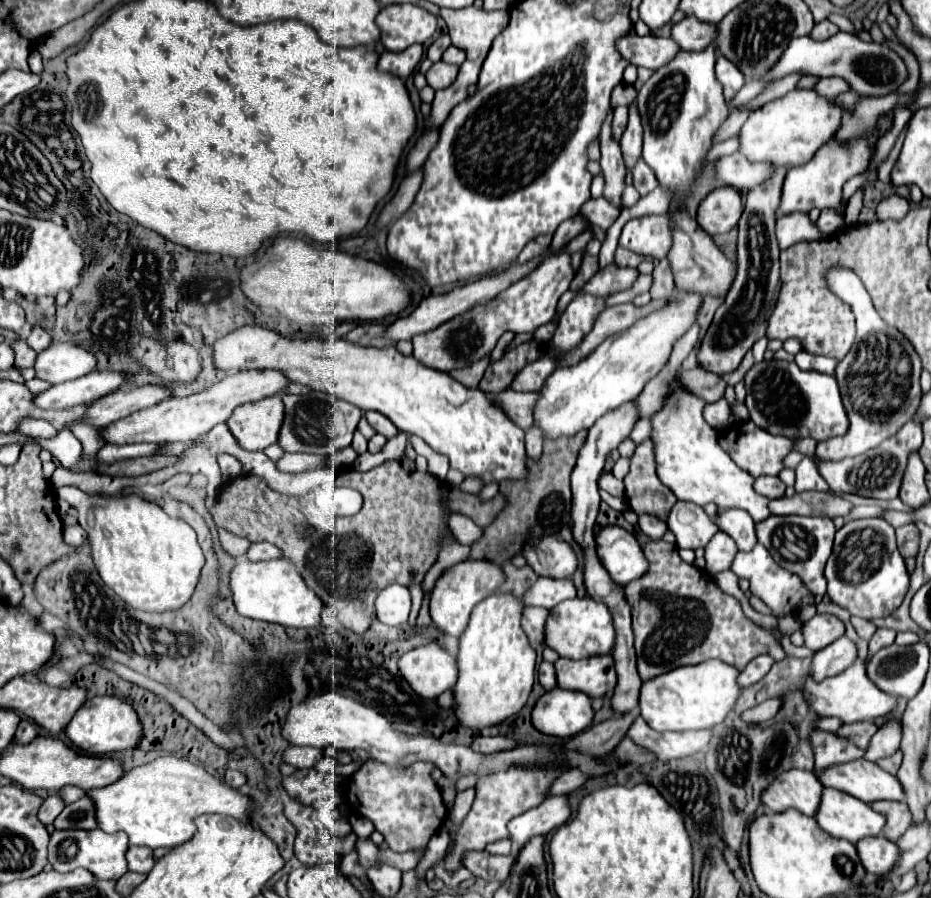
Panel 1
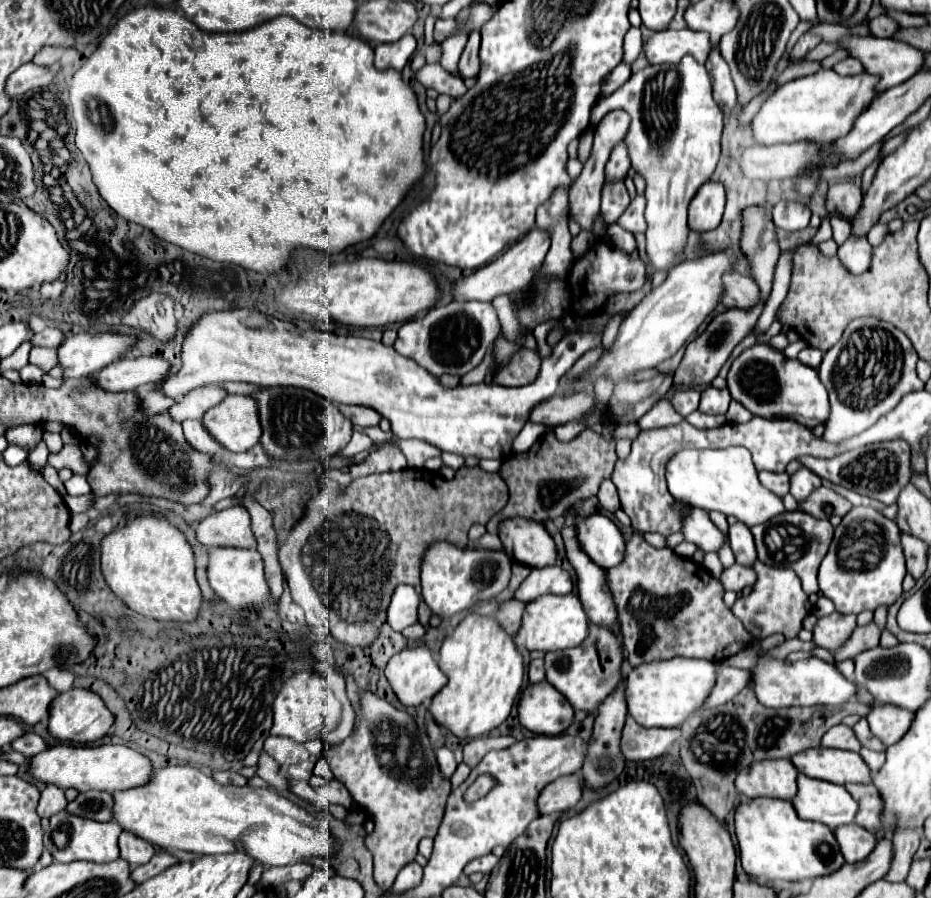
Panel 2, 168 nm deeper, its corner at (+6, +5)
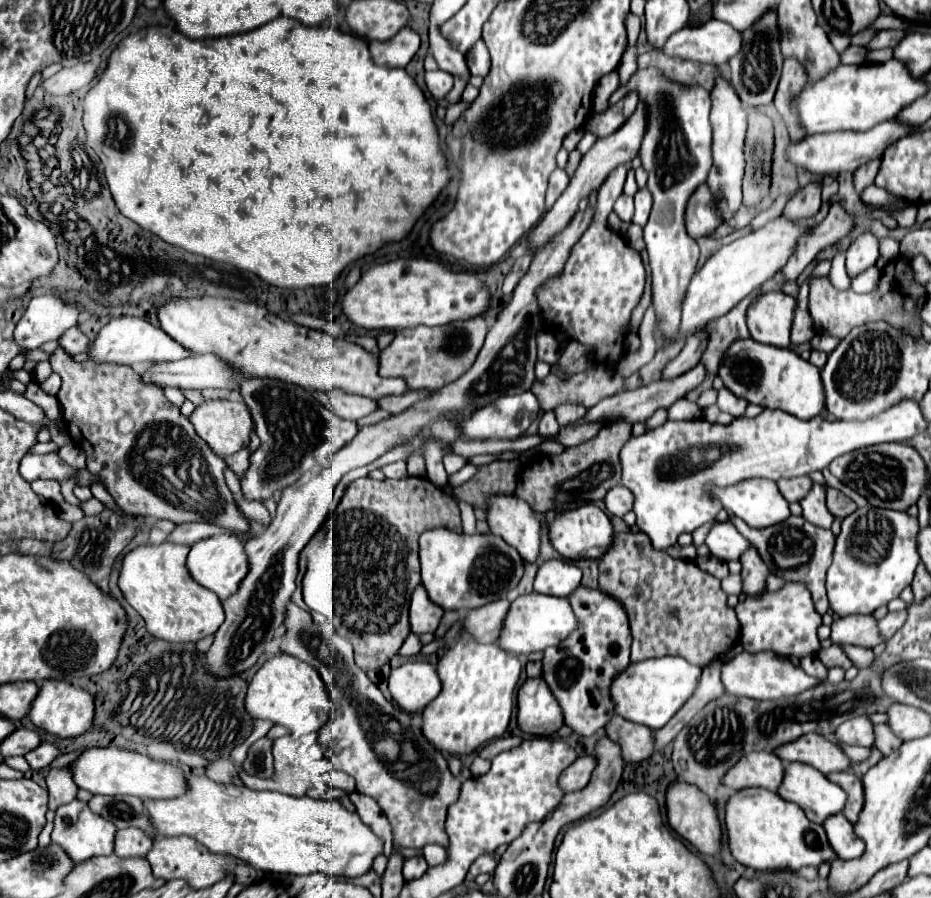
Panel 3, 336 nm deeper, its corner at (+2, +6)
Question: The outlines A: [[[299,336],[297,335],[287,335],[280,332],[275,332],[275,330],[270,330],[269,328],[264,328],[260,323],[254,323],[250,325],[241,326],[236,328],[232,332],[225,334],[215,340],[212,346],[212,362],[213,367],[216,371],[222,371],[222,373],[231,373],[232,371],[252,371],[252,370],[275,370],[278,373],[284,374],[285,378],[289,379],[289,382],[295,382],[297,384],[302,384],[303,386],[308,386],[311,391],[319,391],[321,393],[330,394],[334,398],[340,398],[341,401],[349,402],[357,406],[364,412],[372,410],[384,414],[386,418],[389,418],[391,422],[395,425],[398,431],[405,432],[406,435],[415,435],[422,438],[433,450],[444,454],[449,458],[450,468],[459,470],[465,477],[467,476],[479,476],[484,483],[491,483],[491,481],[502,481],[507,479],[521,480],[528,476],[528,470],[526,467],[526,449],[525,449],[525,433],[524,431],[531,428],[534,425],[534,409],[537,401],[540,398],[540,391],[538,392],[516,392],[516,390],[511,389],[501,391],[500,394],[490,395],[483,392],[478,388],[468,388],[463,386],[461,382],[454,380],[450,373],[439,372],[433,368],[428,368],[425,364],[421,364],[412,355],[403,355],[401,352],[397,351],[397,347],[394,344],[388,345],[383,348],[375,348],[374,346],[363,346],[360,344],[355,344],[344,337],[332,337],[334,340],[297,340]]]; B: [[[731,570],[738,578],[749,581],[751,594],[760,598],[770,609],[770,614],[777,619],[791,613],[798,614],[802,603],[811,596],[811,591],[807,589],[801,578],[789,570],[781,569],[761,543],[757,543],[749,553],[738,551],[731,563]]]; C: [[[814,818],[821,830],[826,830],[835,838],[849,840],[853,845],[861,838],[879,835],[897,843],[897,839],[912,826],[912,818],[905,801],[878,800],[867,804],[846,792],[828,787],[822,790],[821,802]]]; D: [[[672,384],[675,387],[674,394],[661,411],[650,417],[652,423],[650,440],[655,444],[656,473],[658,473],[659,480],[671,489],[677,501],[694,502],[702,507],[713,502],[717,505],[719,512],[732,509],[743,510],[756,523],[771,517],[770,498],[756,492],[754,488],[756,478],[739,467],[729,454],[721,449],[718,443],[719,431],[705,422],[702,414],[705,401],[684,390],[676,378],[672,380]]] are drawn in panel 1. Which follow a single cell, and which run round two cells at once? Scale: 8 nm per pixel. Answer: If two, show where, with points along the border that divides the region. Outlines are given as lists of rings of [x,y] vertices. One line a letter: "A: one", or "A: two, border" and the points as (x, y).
A: two, border (491, 396), (503, 412), (524, 430)
B: one
C: two, border (870, 804), (885, 819), (882, 826), (882, 834)
D: one

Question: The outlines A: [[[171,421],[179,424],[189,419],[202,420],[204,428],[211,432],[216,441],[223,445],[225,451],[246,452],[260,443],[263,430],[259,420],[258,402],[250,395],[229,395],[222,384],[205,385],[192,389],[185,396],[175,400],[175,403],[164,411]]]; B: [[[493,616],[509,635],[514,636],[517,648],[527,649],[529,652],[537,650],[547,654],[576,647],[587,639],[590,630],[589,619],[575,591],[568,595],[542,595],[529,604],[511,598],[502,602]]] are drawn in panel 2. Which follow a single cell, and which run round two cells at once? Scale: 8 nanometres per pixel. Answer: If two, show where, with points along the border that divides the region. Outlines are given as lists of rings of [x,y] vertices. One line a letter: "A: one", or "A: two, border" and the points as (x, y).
A: two, border (229, 395), (210, 408), (202, 416), (202, 419)
B: two, border (526, 604), (522, 612), (520, 626), (514, 636)

